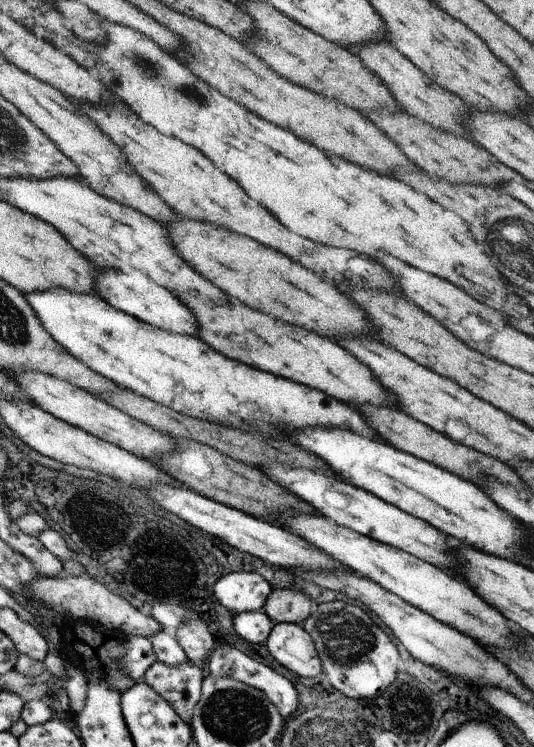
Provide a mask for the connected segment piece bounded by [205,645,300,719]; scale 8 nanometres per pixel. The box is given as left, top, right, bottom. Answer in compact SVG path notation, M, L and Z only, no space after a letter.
M231 645L216 647L216 650L211 654L211 658L207 660L205 672L219 677L230 677L255 689L260 689L266 693L268 700L271 700L272 704L276 705L279 713L285 719L289 719L296 712L296 708L298 708L300 701L298 692L296 692L296 688L294 688L288 679L263 663L259 663L251 657L246 656L244 652L240 652L240 650Z

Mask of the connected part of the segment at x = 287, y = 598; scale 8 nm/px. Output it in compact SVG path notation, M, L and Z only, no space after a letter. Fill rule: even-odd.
M277 587L271 592L264 612L273 624L294 623L302 626L313 608L314 602L304 591Z

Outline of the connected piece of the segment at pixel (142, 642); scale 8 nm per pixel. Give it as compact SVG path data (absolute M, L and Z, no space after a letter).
M128 636L125 638L127 652L117 661L119 667L130 675L135 682L143 680L143 676L158 662L153 649L153 642L148 637Z

